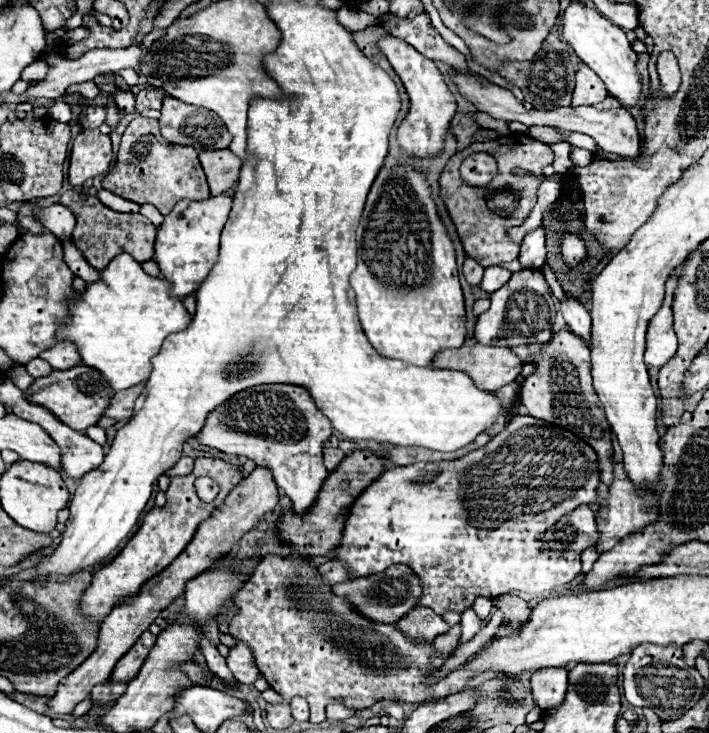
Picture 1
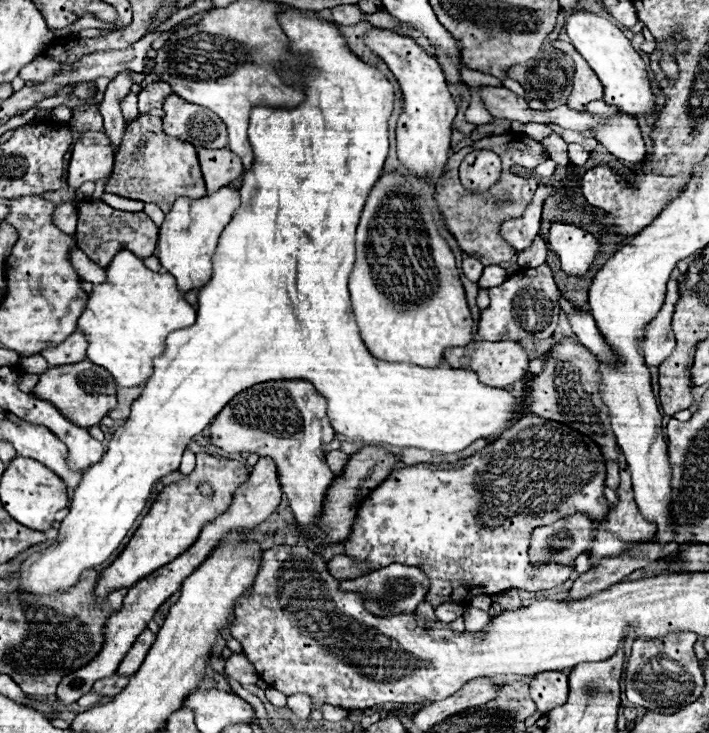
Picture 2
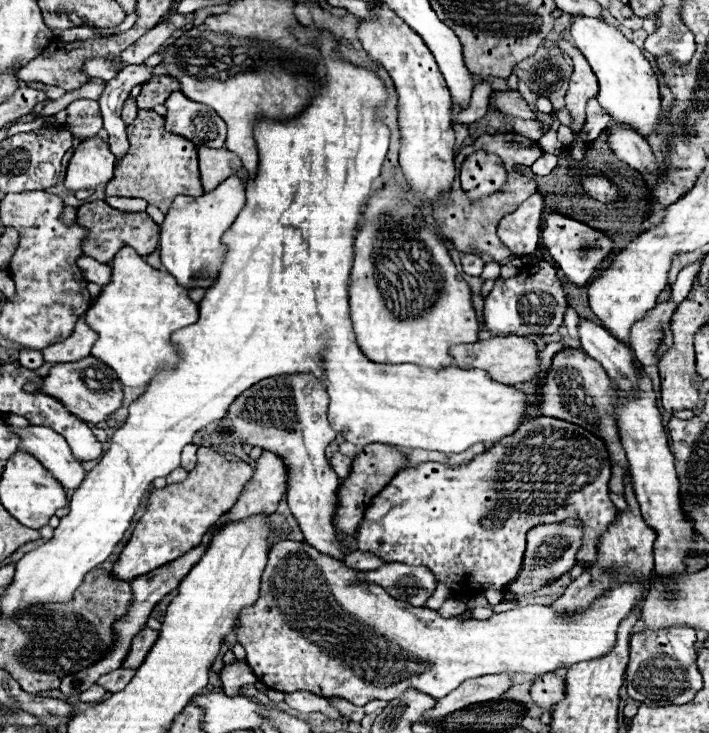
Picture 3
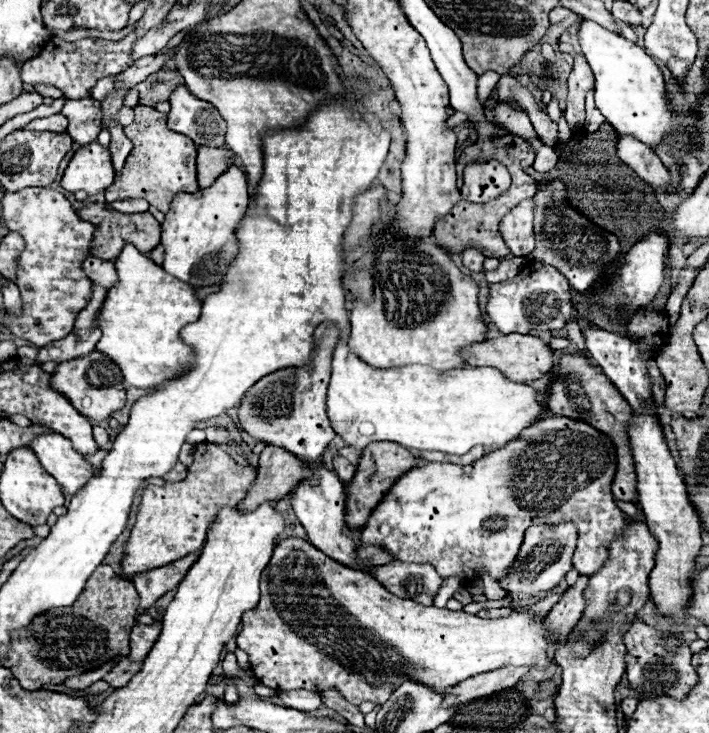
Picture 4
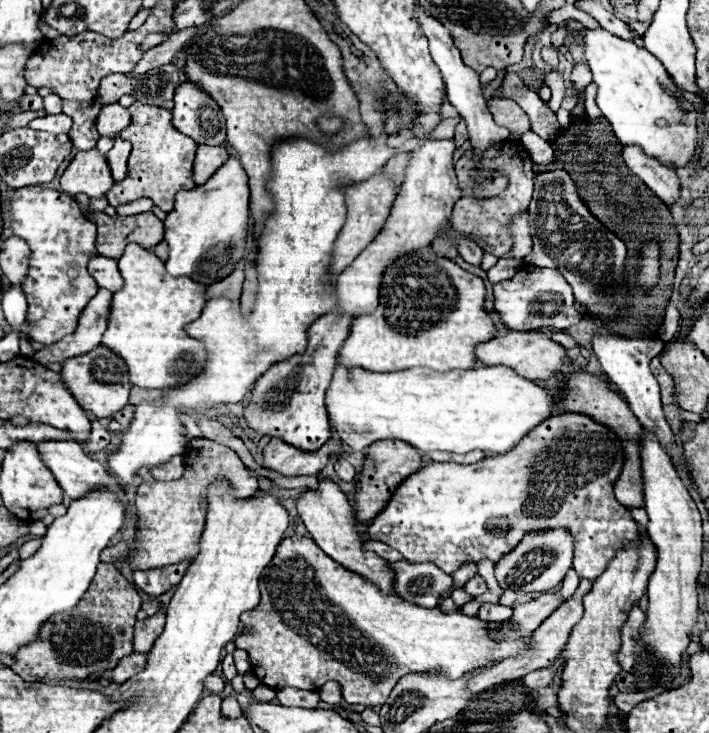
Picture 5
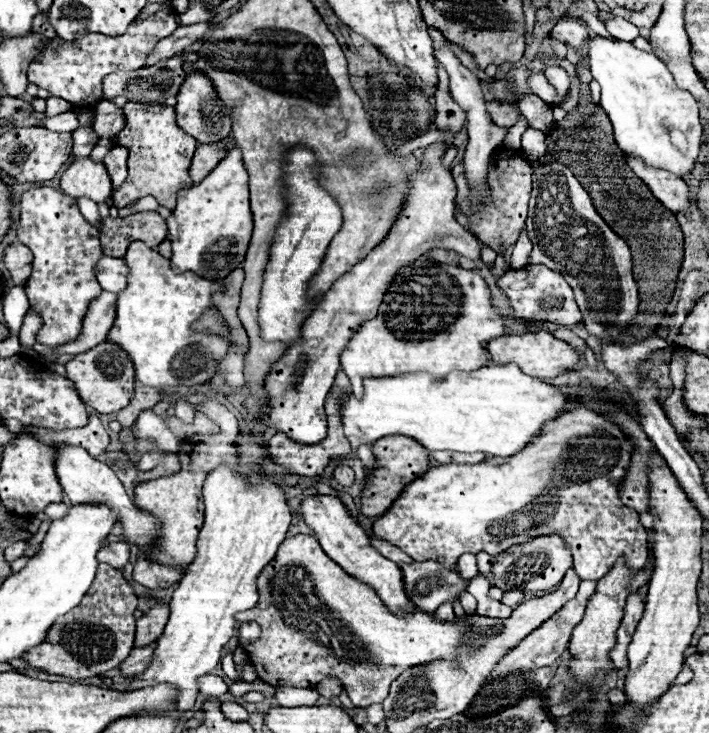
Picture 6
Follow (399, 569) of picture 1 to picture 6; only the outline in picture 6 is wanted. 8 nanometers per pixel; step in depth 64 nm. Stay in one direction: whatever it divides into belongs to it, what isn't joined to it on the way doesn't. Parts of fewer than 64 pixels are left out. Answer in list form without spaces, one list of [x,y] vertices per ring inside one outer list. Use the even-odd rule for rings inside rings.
[[[412,562],[398,566],[404,576],[406,596],[426,612],[434,612],[444,602],[454,602],[454,598],[468,586],[468,580],[462,580],[456,570],[446,570],[436,562]]]

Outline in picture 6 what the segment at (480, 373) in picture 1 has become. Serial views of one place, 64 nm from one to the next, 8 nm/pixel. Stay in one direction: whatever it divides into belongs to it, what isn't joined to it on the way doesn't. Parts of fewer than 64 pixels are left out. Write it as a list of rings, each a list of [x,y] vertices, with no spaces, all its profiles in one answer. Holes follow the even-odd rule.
[[[526,332],[526,334],[506,334],[500,338],[494,338],[484,344],[484,350],[488,352],[490,360],[496,364],[518,364],[518,368],[534,378],[556,378],[564,374],[566,370],[572,370],[578,362],[578,354],[572,346],[568,346],[562,340],[556,340],[550,332]]]

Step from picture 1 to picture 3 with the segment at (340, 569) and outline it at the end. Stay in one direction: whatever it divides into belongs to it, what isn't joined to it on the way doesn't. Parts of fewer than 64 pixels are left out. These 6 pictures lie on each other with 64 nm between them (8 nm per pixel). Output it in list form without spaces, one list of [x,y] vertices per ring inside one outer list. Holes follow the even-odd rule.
[[[350,552],[348,556],[344,556],[342,560],[344,566],[356,570],[356,572],[368,572],[368,570],[376,570],[380,568],[384,562],[380,558],[376,558],[374,554],[364,554],[364,552]]]

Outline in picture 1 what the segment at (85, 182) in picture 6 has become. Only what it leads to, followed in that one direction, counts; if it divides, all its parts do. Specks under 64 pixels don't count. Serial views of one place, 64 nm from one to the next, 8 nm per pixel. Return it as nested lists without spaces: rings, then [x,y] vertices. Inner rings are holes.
[[[98,128],[82,130],[70,152],[68,180],[72,186],[84,184],[88,178],[106,176],[112,162],[110,136],[102,134]]]

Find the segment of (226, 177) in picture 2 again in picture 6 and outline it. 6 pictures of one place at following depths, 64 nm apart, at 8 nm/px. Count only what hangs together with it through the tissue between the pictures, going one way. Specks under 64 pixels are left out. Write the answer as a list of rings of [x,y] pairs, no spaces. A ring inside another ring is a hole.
[[[198,144],[196,154],[192,158],[192,166],[190,166],[190,176],[194,180],[194,184],[200,184],[208,172],[212,172],[212,168],[216,168],[216,164],[220,164],[220,160],[224,160],[224,156],[228,154],[226,148],[222,148],[224,144]]]

